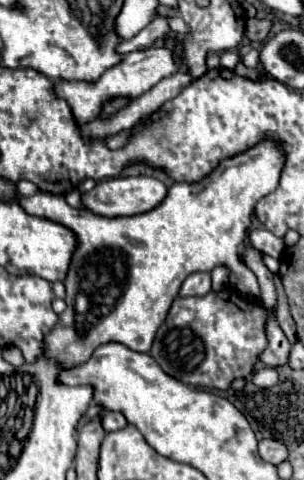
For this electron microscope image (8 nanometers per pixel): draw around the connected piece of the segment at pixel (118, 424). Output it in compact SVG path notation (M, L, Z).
M105 411L101 423L103 423L103 429L105 429L105 431L119 431L119 429L123 429L123 427L127 425L127 419L123 417L123 413Z

